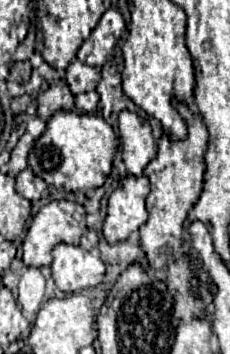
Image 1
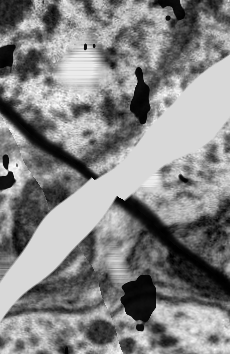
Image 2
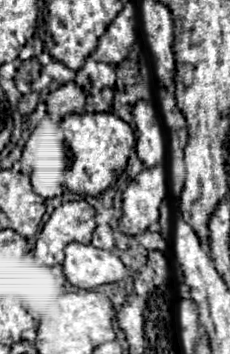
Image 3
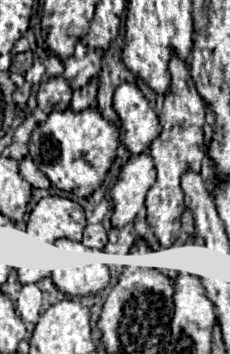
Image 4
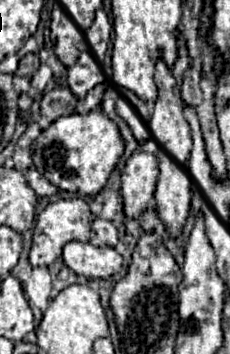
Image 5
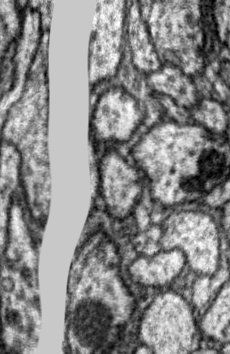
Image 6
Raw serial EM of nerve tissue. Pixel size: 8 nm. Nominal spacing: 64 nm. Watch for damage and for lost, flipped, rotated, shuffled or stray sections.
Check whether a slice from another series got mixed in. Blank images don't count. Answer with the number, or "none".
2

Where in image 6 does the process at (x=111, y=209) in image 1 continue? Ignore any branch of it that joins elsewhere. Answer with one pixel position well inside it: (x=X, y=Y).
(x=119, y=181)

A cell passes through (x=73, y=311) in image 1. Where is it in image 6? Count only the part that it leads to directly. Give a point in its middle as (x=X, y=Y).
(x=168, y=326)

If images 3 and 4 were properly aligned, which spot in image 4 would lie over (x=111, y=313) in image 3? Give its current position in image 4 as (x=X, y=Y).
(x=89, y=325)

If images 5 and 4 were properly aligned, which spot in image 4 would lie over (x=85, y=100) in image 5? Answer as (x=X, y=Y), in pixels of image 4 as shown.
(x=79, y=97)

